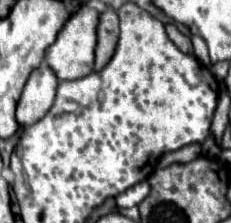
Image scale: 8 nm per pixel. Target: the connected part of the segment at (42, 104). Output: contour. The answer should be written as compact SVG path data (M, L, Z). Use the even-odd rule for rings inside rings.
M44 61L40 67L32 71L28 77L22 97L16 107L16 119L20 127L28 127L36 121L40 121L52 107L54 97L56 97L56 87L58 87L58 77L52 73L50 65Z

